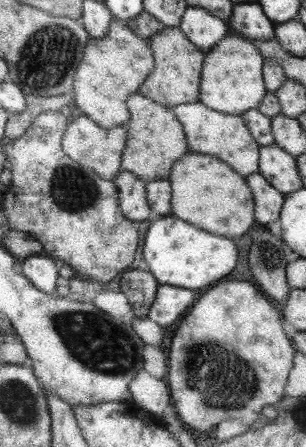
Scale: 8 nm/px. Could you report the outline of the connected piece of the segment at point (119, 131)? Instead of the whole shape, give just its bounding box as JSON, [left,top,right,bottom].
[62,116,127,183]

